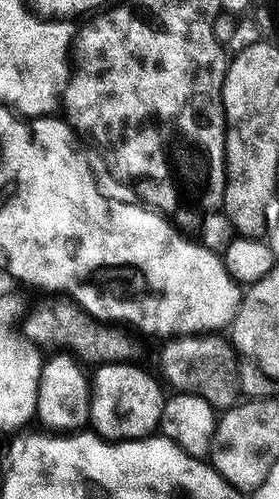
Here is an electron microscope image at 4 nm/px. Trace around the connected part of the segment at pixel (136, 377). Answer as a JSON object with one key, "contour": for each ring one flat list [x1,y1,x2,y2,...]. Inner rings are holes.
{"contour":[[129,361,108,362,99,365,95,369,98,371,92,374,88,422,107,440,133,440,153,435,162,421,164,393,159,379,153,373,150,375,146,370,130,365]]}

